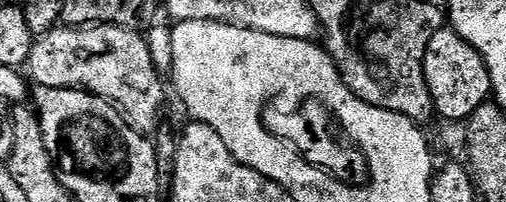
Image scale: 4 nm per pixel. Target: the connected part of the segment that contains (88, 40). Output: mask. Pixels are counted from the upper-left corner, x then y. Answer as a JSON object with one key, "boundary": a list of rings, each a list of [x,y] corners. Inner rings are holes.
{"boundary":[[[120,24],[57,26],[33,43],[26,65],[36,86],[81,88],[104,100],[111,100],[139,132],[152,134],[162,121],[164,84],[154,48],[144,41],[145,33]],[[32,75],[32,76],[31,76]]]}

